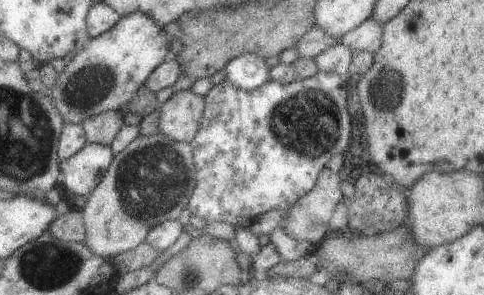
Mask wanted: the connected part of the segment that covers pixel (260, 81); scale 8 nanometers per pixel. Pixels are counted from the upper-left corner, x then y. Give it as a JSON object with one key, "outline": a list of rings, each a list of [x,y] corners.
{"outline":[[[256,53],[238,55],[222,69],[225,72],[224,80],[242,90],[254,90],[269,82],[269,70],[264,58]]]}

